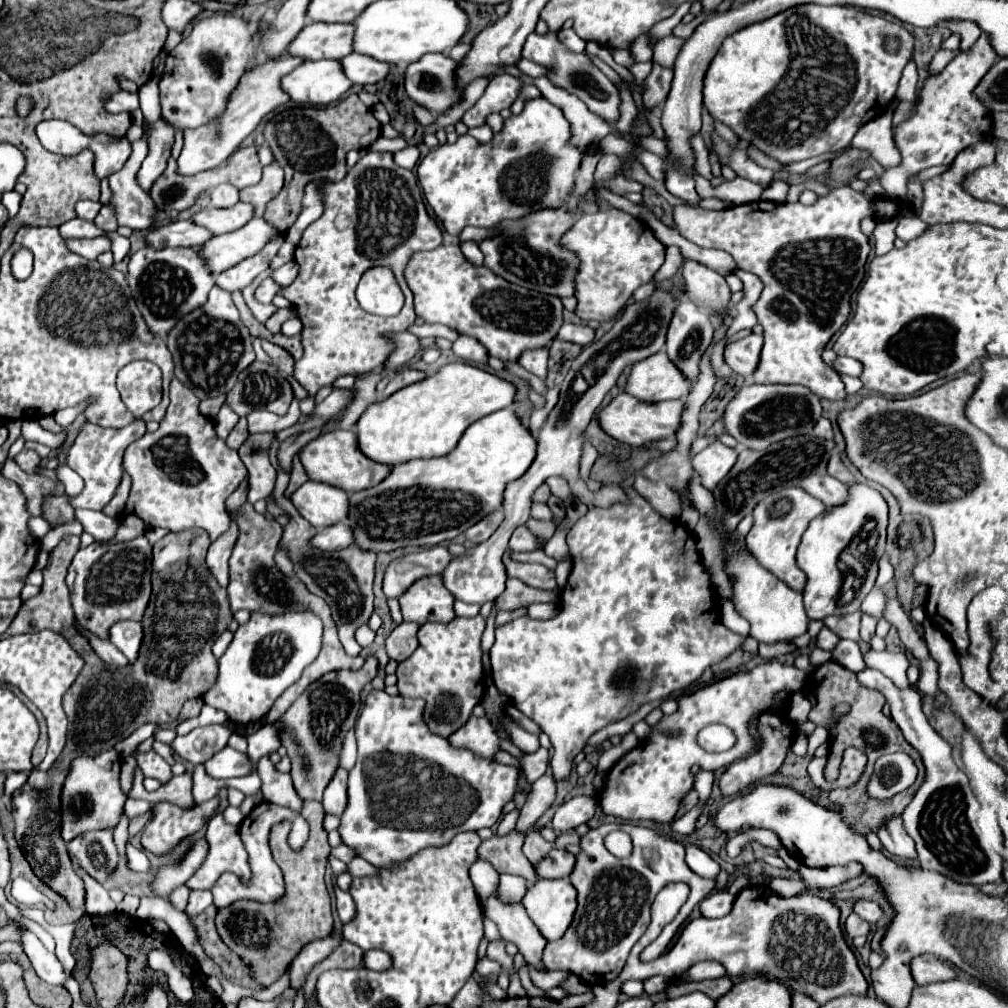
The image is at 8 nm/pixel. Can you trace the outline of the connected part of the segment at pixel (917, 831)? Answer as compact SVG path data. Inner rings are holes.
M864 667L856 673L856 677L864 687L876 689L886 695L894 723L900 727L906 741L920 753L924 761L926 779L902 813L906 831L916 843L920 865L926 869L946 873L950 879L962 883L986 885L1000 881L1002 857L980 837L980 829L976 823L978 801L968 785L968 777L956 767L952 759L952 747L932 729L926 715L922 713L918 691L914 691L912 687L900 691L892 683L892 679L888 679L884 673L872 667Z

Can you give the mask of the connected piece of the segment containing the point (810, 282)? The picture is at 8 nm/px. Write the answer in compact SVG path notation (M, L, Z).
M838 187L830 195L820 197L814 205L802 203L774 203L774 201L754 201L746 205L728 207L722 211L706 211L698 207L676 205L674 223L678 231L692 243L700 247L712 247L728 251L738 269L758 275L764 283L764 291L754 305L758 323L764 327L764 349L762 361L752 375L754 383L794 383L808 387L814 395L828 401L838 401L846 397L844 383L840 375L822 361L822 351L832 335L846 323L850 315L852 293L860 287L865 278L868 255L872 249L867 240L862 240L860 219L870 215L878 219L894 217L902 209L900 201L894 199L868 199L864 193L852 187Z

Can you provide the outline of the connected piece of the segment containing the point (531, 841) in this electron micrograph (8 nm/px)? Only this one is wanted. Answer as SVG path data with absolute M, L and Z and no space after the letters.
M534 829L532 833L528 833L526 839L524 839L524 855L528 857L528 861L530 861L532 865L536 865L536 863L540 863L544 857L548 857L548 853L550 853L552 849L554 849L554 843L544 841L544 839L538 835L536 829Z

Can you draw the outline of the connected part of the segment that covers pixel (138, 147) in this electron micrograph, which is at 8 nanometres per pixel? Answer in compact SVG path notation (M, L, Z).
M146 137L132 143L132 155L128 157L126 165L112 175L112 203L116 207L118 225L128 225L130 229L152 229L156 225L156 213L158 207L152 201L152 197L138 185L136 173L140 169L140 163L148 155Z

